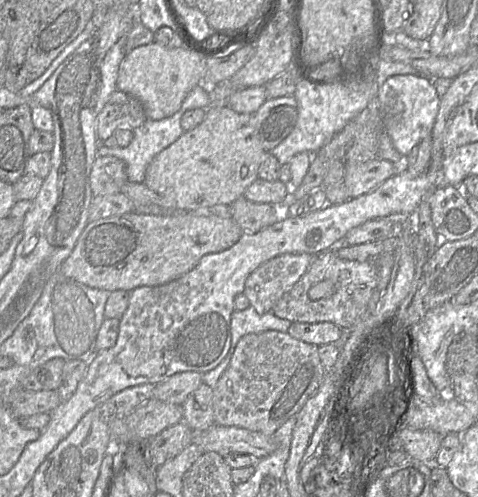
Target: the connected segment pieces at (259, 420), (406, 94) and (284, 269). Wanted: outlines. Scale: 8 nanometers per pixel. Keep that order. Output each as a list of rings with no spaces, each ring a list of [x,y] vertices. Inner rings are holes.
[[[275,330],[246,334],[238,341],[228,368],[212,389],[215,424],[241,427],[273,436],[290,417],[301,411],[318,390],[325,373],[319,346],[315,344],[298,340],[288,332]]]
[[[394,75],[389,77],[378,92],[383,129],[388,132],[394,147],[404,156],[432,130],[439,111],[440,94],[433,79],[422,75]]]
[[[308,253],[278,255],[255,269],[246,279],[243,293],[259,314],[272,312],[276,303],[308,270],[314,256]]]

